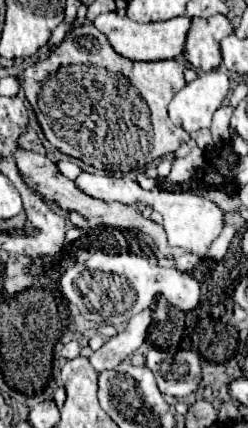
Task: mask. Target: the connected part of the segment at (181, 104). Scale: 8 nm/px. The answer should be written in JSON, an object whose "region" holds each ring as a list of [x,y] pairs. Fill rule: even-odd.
{"region":[[[210,70],[210,72],[200,72],[198,78],[190,84],[186,84],[170,102],[168,106],[168,114],[170,114],[170,120],[176,124],[176,126],[182,126],[184,130],[188,130],[190,134],[194,134],[196,130],[200,128],[210,128],[210,122],[212,122],[212,114],[222,106],[226,94],[230,90],[230,80],[226,76],[224,70]]]}

